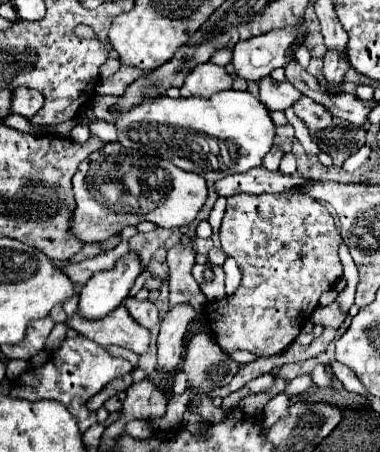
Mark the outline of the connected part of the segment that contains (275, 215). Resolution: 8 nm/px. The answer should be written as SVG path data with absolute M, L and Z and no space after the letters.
M292 190L258 196L234 194L228 198L219 238L222 240L222 250L236 258L238 268L242 270L242 282L236 294L210 302L206 308L206 318L210 320L218 346L228 354L236 350L246 350L256 356L280 354L292 344L292 340L300 334L302 324L312 316L320 294L332 288L342 276L342 262L338 258L342 238L336 230L334 218L324 204Z

